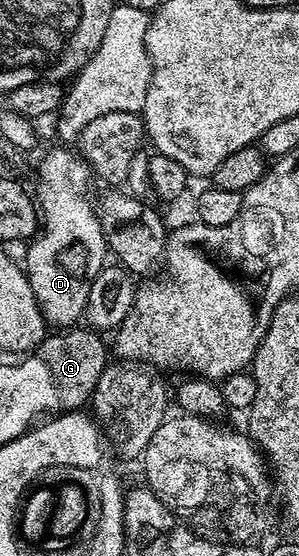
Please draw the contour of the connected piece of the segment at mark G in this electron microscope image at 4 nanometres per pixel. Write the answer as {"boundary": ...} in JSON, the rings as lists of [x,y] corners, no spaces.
{"boundary":[[[72,327],[47,336],[44,341],[26,355],[29,361],[40,361],[48,369],[48,381],[56,389],[56,411],[80,411],[92,400],[96,385],[105,376],[106,349],[95,330]]]}

